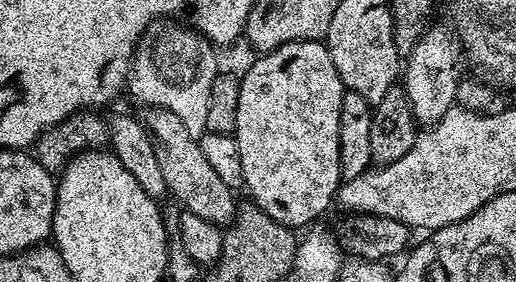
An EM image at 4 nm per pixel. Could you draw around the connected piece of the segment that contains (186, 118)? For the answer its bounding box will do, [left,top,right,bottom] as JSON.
[130,19,218,137]

